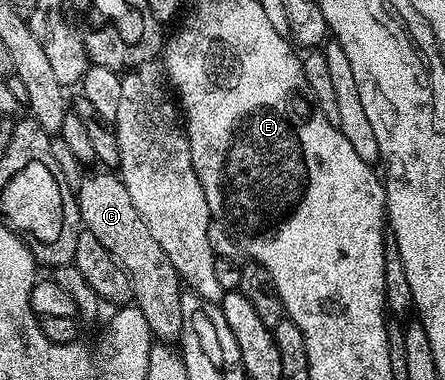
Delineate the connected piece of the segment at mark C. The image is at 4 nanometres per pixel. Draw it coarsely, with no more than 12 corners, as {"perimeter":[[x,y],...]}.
{"perimeter":[[85,174],[84,231],[127,270],[161,342],[180,341],[183,281],[120,175]]}

